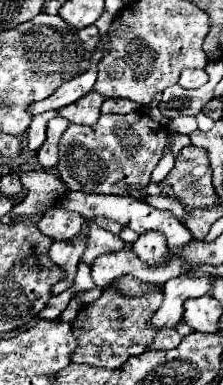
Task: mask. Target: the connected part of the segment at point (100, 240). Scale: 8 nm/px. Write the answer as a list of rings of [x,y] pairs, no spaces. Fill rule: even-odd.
[[[89,221],[89,245],[81,257],[83,263],[93,265],[95,257],[99,257],[101,253],[111,253],[111,251],[121,251],[123,249],[123,241],[113,235],[113,233],[105,233],[103,229],[99,229],[95,225],[95,221]]]

